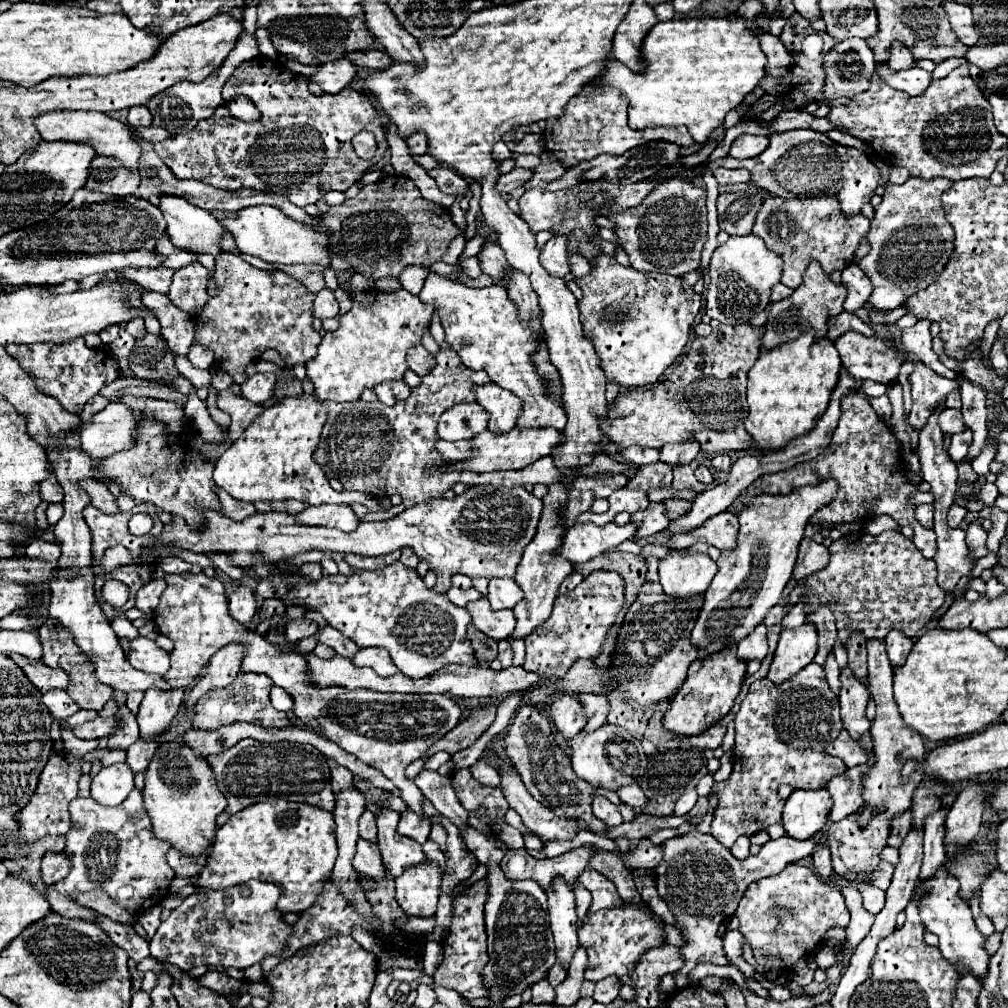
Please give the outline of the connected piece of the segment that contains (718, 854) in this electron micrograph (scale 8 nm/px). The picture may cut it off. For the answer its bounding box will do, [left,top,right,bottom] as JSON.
[655,831,817,989]

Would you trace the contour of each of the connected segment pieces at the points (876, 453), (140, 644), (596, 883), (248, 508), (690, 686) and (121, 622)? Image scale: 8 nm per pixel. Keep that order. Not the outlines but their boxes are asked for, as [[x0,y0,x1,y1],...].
[[761,393,937,559],[127,637,169,675],[579,867,621,913],[213,487,255,521],[663,649,747,735],[111,615,137,639]]

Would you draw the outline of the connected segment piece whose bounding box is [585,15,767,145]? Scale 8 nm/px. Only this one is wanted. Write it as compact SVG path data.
M739 15L657 23L643 41L643 55L645 73L633 73L619 61L607 61L599 81L585 89L621 89L629 99L631 129L685 125L701 145L707 143L725 115L759 85L767 63L759 45L759 31L751 29Z

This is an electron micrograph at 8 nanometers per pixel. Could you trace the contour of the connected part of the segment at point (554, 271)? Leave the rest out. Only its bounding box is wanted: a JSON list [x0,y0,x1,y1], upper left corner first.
[541,235,569,277]

